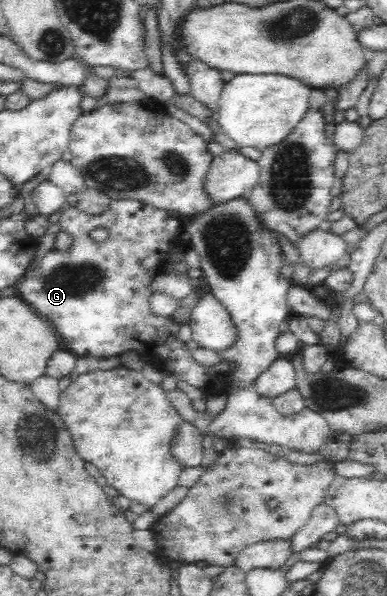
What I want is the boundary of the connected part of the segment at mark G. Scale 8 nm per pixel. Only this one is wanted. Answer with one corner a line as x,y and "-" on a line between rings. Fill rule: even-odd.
119,199
112,200
109,209
101,215
83,213
80,209
70,206
69,209
62,210
57,219
61,232
65,231
67,235
73,236
73,245
67,251
53,249
41,257
39,265
19,285
21,300
53,323
57,333
63,337
68,352
78,357
87,355
99,360
119,356
125,351
137,351
144,355
149,365
174,374
205,394
211,377
208,377
191,355
187,355
187,347
177,341
179,325
175,324
172,318
157,318
149,314
149,283
155,275
163,271
162,253
171,249
171,242
181,232
177,215
141,201
-
97,228
108,229
109,236
104,241
97,242
89,236
91,230

